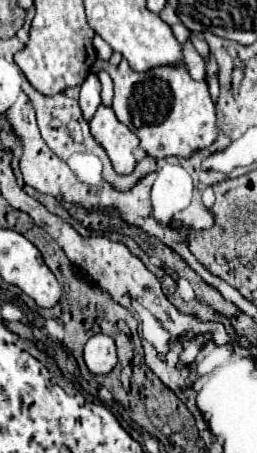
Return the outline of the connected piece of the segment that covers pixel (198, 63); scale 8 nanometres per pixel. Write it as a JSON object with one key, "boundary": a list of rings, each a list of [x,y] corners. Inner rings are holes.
{"boundary":[[[187,41],[183,45],[183,55],[185,55],[185,63],[189,69],[189,75],[195,81],[207,81],[207,69],[205,69],[205,61],[201,59],[201,55],[195,51],[195,47],[191,45],[191,41]]]}

